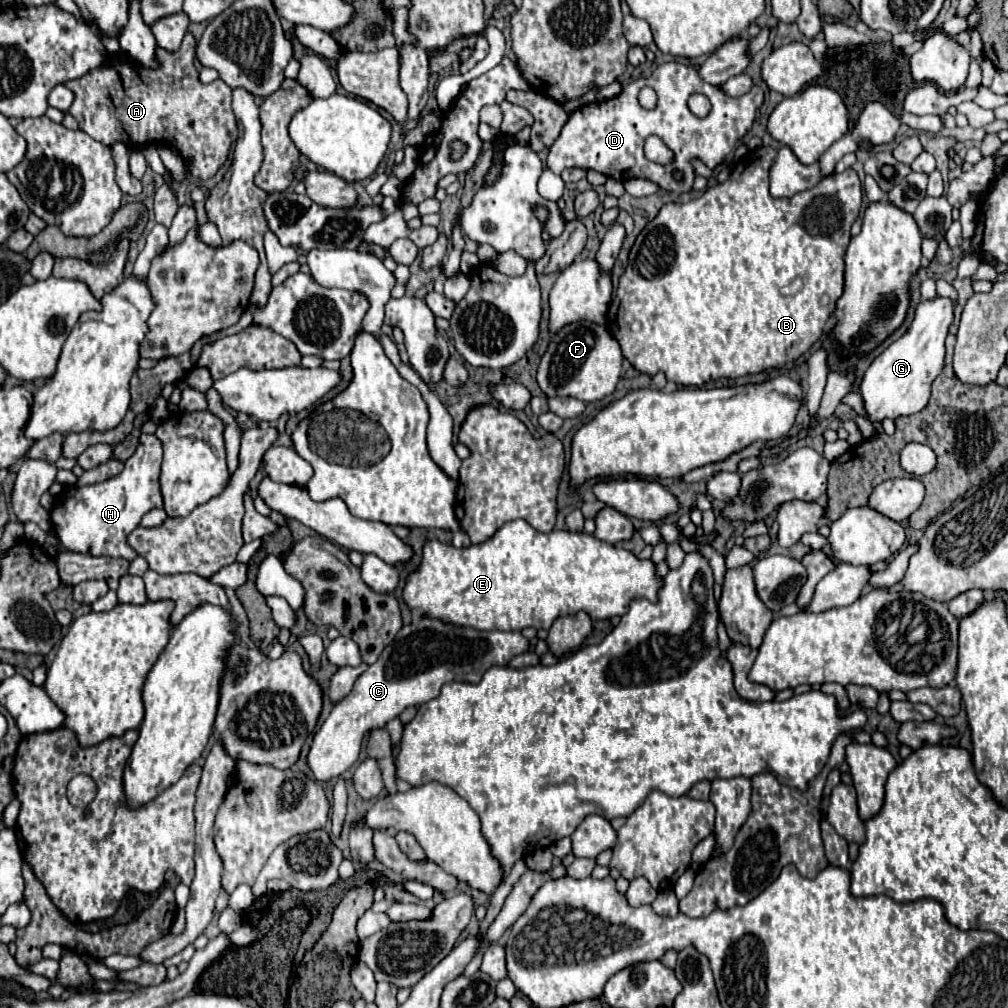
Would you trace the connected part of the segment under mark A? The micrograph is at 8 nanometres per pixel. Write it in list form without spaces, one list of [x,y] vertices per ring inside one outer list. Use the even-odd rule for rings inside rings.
[[[185,34],[183,48],[179,48],[177,52],[167,52],[163,48],[157,48],[161,66],[155,70],[143,68],[129,58],[111,58],[105,66],[89,72],[79,80],[71,80],[65,84],[75,92],[75,102],[71,104],[69,112],[77,118],[79,128],[83,132],[103,142],[105,146],[113,144],[115,140],[121,140],[133,150],[139,150],[145,144],[157,144],[157,142],[169,144],[177,148],[185,158],[193,160],[193,166],[189,170],[193,178],[207,180],[227,160],[231,144],[237,140],[237,122],[231,110],[231,88],[223,84],[223,80],[215,80],[213,84],[201,84],[197,80],[197,70],[193,66],[195,52],[197,52],[195,38],[191,34]]]

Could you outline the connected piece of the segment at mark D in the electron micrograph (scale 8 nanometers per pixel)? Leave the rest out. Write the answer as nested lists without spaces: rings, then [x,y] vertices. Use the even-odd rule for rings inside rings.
[[[665,62],[657,66],[649,78],[629,82],[619,96],[603,102],[591,102],[571,112],[559,138],[549,150],[547,168],[553,174],[561,174],[565,168],[597,170],[621,182],[627,178],[647,178],[671,192],[689,192],[695,180],[695,172],[689,160],[701,158],[711,170],[721,164],[739,144],[739,140],[749,132],[761,102],[763,90],[759,86],[753,86],[753,90],[745,96],[731,98],[721,92],[721,88],[703,82],[697,68],[679,62]],[[643,86],[651,86],[657,92],[655,110],[643,110],[639,106],[637,94]],[[695,92],[705,94],[711,102],[711,110],[705,118],[697,118],[687,108],[687,100]],[[651,134],[659,136],[675,152],[675,160],[671,164],[661,166],[645,158],[643,144]],[[675,172],[681,172],[683,180],[677,180]]]

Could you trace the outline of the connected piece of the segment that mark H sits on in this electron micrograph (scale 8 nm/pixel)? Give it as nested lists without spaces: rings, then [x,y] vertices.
[[[141,434],[135,454],[125,462],[121,474],[93,486],[73,486],[55,496],[51,508],[51,526],[61,544],[79,554],[111,556],[133,560],[137,554],[127,544],[127,536],[139,526],[143,514],[153,508],[163,508],[159,472],[163,448],[157,436]]]

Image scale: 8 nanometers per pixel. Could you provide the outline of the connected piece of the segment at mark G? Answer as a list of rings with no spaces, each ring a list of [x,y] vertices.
[[[937,296],[933,300],[921,300],[915,308],[915,316],[907,332],[889,344],[867,368],[861,380],[861,394],[871,420],[899,418],[901,414],[917,414],[927,406],[933,380],[943,370],[945,338],[953,324],[955,303],[949,298]]]

